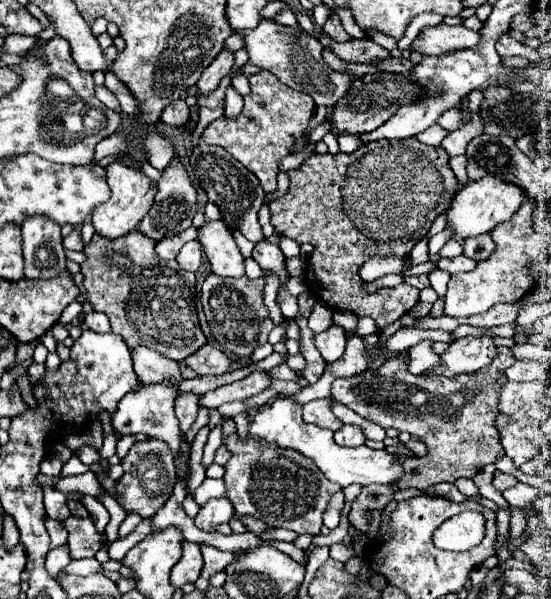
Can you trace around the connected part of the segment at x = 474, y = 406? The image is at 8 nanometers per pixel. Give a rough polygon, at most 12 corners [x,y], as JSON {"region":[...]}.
{"region":[[395,357],[331,397],[421,437],[401,489],[475,477],[505,455],[495,419],[513,363],[411,375]]}

